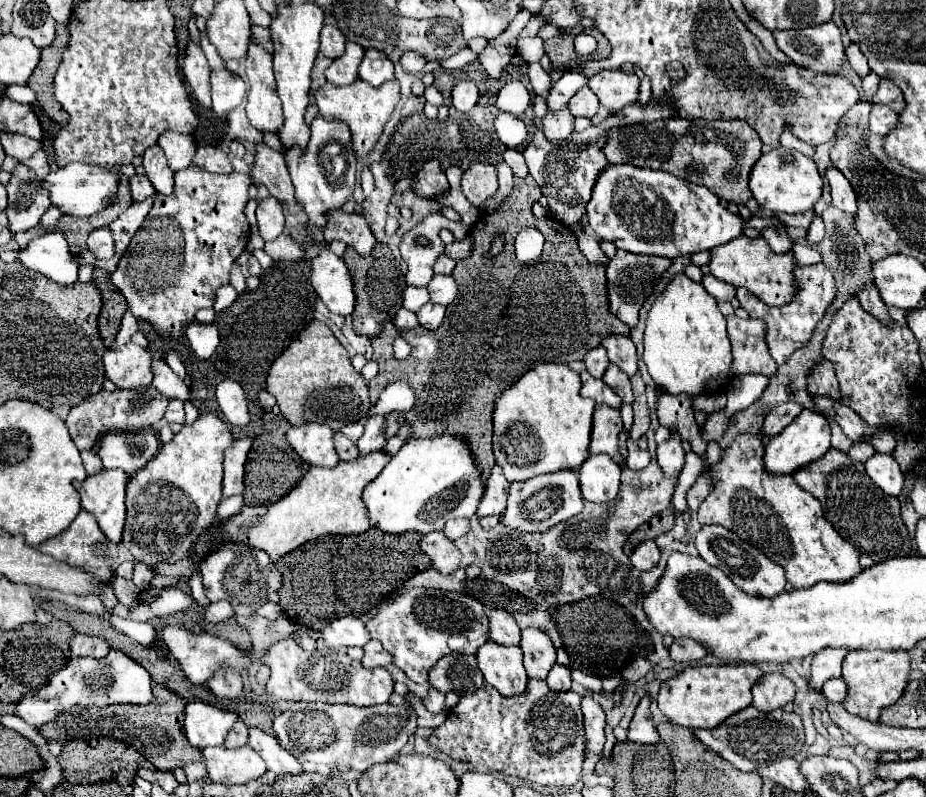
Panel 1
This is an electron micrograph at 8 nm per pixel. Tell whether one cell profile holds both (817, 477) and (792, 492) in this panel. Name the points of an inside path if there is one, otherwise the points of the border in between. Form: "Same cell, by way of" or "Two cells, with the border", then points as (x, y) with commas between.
Two cells, with the border (792, 474), (795, 482), (807, 490), (807, 492), (810, 492), (821, 503), (825, 518), (839, 533), (839, 536), (850, 542), (851, 546), (855, 548)

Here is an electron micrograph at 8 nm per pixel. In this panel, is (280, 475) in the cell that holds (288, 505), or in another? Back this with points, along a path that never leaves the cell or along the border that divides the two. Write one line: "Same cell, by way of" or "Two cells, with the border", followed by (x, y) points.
Two cells, with the border (244, 505), (269, 505), (278, 502), (303, 479), (303, 476), (309, 471), (310, 465)

